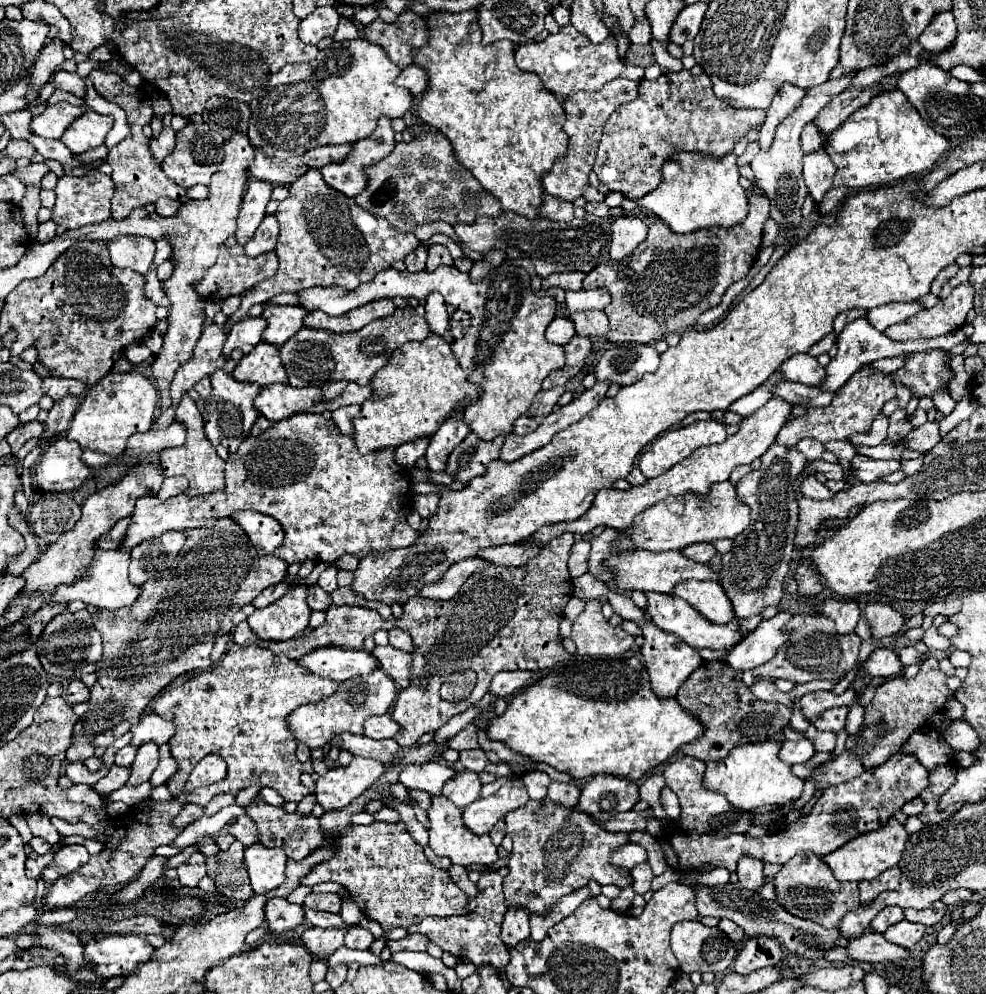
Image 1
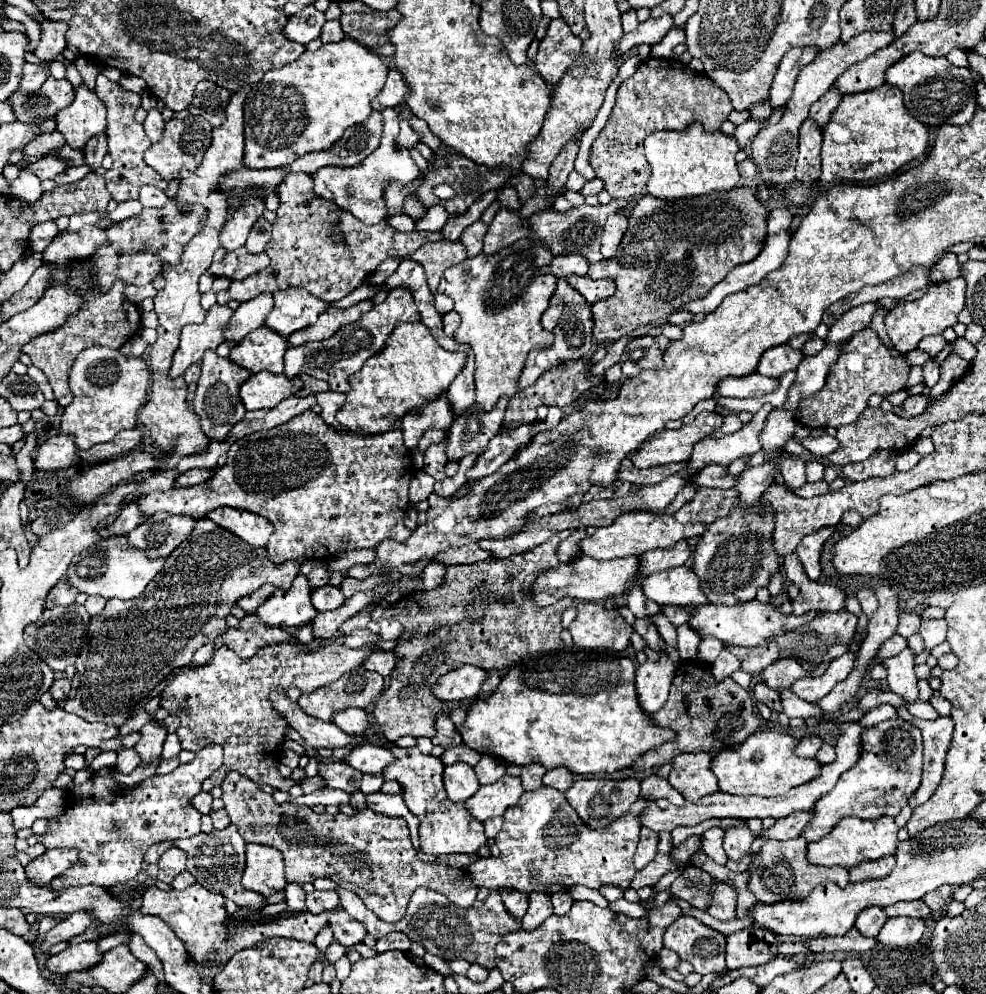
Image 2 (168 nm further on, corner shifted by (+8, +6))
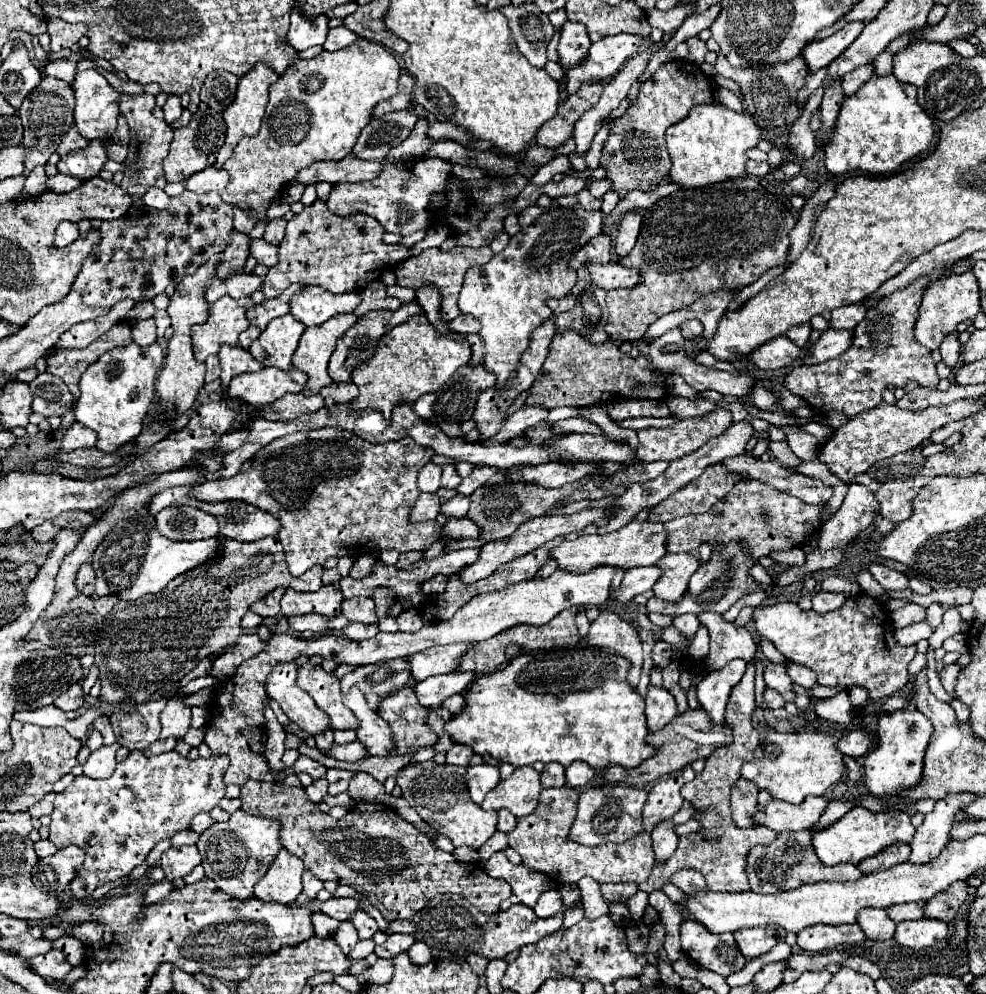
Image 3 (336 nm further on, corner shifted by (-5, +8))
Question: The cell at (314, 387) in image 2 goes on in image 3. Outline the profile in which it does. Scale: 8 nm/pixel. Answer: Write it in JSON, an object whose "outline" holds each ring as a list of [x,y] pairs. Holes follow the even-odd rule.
{"outline":[[[354,313],[334,315],[334,319],[328,319],[324,325],[310,327],[302,333],[298,349],[292,357],[292,367],[308,373],[308,383],[304,387],[304,393],[310,391],[316,395],[322,387],[332,383],[330,375],[326,373],[328,359],[336,347],[336,341],[356,321],[358,317]]]}

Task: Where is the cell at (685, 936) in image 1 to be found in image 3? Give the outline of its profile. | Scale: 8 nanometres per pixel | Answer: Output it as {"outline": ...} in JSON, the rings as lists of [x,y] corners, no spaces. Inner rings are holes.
{"outline":[[[686,921],[680,929],[680,939],[682,939],[682,951],[692,961],[724,977],[740,971],[746,963],[732,933],[710,935],[710,931],[702,927],[702,923]]]}

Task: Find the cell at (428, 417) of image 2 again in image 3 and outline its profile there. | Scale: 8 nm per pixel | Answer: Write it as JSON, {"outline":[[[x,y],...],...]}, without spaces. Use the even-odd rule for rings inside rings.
{"outline":[[[470,363],[466,367],[460,367],[454,377],[450,381],[446,381],[442,385],[442,389],[438,389],[436,393],[428,393],[422,395],[416,403],[414,403],[414,411],[416,415],[420,415],[424,421],[432,421],[432,423],[442,423],[442,421],[452,421],[452,423],[462,423],[468,421],[472,417],[474,405],[476,405],[476,397],[494,387],[496,377],[488,371],[484,371],[484,367],[472,367]]]}

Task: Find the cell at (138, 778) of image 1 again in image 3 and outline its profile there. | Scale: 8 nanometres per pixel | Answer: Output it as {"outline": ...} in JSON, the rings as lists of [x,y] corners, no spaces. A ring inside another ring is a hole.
{"outline":[[[170,699],[164,711],[160,713],[160,723],[162,723],[160,739],[168,737],[182,739],[190,729],[190,707],[186,707],[182,699]]]}

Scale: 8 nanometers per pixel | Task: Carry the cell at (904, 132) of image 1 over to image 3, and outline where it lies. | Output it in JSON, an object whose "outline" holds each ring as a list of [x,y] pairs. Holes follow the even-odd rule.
{"outline":[[[894,75],[872,77],[856,95],[844,99],[836,131],[824,149],[824,163],[836,177],[854,171],[876,175],[892,173],[906,161],[924,153],[930,147],[932,137],[934,123],[916,101],[916,87],[898,81]]]}

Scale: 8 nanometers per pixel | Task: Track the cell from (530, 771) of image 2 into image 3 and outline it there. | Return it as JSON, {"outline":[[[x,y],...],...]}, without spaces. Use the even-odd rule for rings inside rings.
{"outline":[[[546,763],[542,771],[542,787],[562,787],[564,783],[564,767],[560,763]]]}

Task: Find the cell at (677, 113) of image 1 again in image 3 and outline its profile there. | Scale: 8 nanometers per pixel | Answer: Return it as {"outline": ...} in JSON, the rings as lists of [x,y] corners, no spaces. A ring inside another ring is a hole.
{"outline":[[[668,61],[650,79],[640,85],[640,95],[632,107],[612,125],[610,135],[602,147],[600,165],[606,167],[608,179],[614,183],[612,191],[624,197],[628,191],[652,191],[668,179],[670,165],[666,165],[666,127],[682,121],[694,105],[720,103],[712,91],[712,77],[690,61]]]}

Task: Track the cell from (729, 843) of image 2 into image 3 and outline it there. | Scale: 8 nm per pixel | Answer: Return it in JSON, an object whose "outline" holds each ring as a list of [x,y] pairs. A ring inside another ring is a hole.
{"outline":[[[742,777],[734,783],[734,787],[732,787],[732,817],[738,827],[742,827],[742,829],[758,827],[758,823],[754,823],[754,811],[758,809],[756,797],[758,797],[758,789],[754,783],[750,783]]]}

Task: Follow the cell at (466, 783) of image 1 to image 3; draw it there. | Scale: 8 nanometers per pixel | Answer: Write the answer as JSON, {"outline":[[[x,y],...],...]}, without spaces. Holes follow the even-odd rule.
{"outline":[[[470,765],[466,769],[466,777],[468,777],[468,793],[470,793],[470,799],[474,803],[482,803],[486,793],[498,785],[500,781],[500,773],[498,773],[498,767],[496,765]]]}

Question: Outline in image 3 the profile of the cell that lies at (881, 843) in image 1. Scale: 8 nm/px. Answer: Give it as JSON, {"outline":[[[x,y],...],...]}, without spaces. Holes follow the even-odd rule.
{"outline":[[[852,809],[838,823],[830,825],[828,829],[814,831],[812,845],[814,845],[818,859],[824,865],[840,865],[840,863],[858,865],[860,861],[878,855],[888,845],[910,843],[912,837],[914,837],[914,827],[910,823],[910,815],[904,811],[872,813],[868,809]]]}

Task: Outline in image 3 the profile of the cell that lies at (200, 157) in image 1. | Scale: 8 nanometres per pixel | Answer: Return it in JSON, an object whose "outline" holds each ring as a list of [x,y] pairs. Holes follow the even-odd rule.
{"outline":[[[200,109],[192,115],[192,121],[186,127],[174,129],[174,139],[170,143],[170,155],[164,159],[164,173],[168,183],[176,183],[176,181],[184,181],[190,175],[210,167],[216,161],[216,153],[224,143],[224,135],[226,135],[226,125],[222,119],[222,113],[212,111],[212,109]]]}

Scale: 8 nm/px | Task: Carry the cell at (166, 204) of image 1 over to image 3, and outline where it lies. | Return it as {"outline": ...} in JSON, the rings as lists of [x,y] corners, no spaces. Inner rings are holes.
{"outline":[[[150,187],[150,191],[146,191],[146,195],[142,197],[144,205],[154,207],[154,209],[164,209],[170,203],[170,197],[164,193],[164,189],[160,187]]]}

